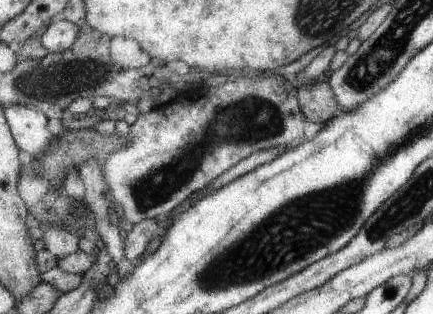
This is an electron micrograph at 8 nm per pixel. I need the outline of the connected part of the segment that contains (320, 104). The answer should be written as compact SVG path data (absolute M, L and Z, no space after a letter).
M326 77L311 82L311 84L300 85L298 101L309 121L317 124L338 117L342 112L342 106L334 92L334 88L329 84Z

